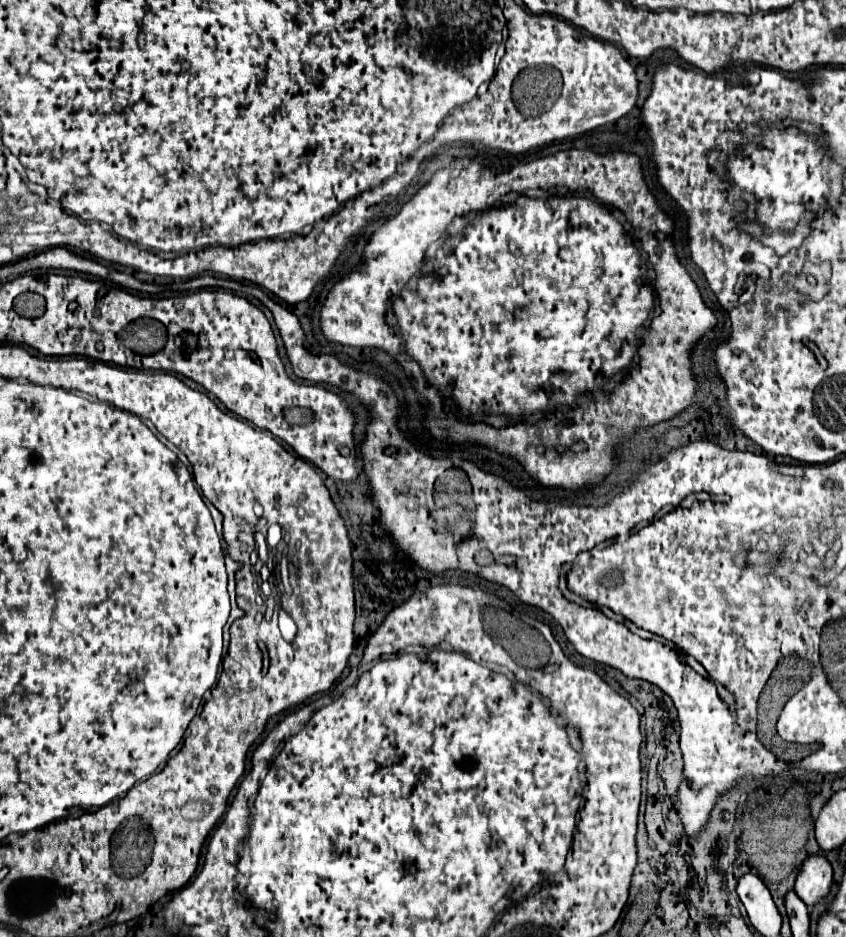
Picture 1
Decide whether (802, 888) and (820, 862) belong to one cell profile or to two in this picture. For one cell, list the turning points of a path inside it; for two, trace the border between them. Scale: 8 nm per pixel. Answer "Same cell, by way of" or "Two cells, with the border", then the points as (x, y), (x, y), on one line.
Same cell, by way of (816, 877)

